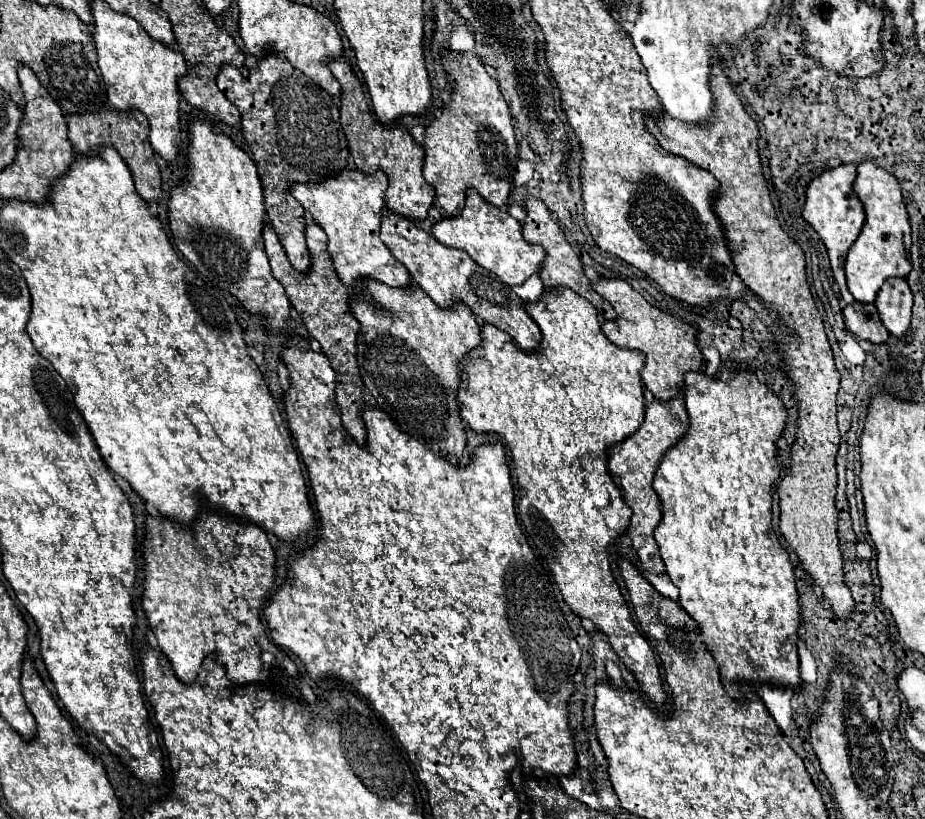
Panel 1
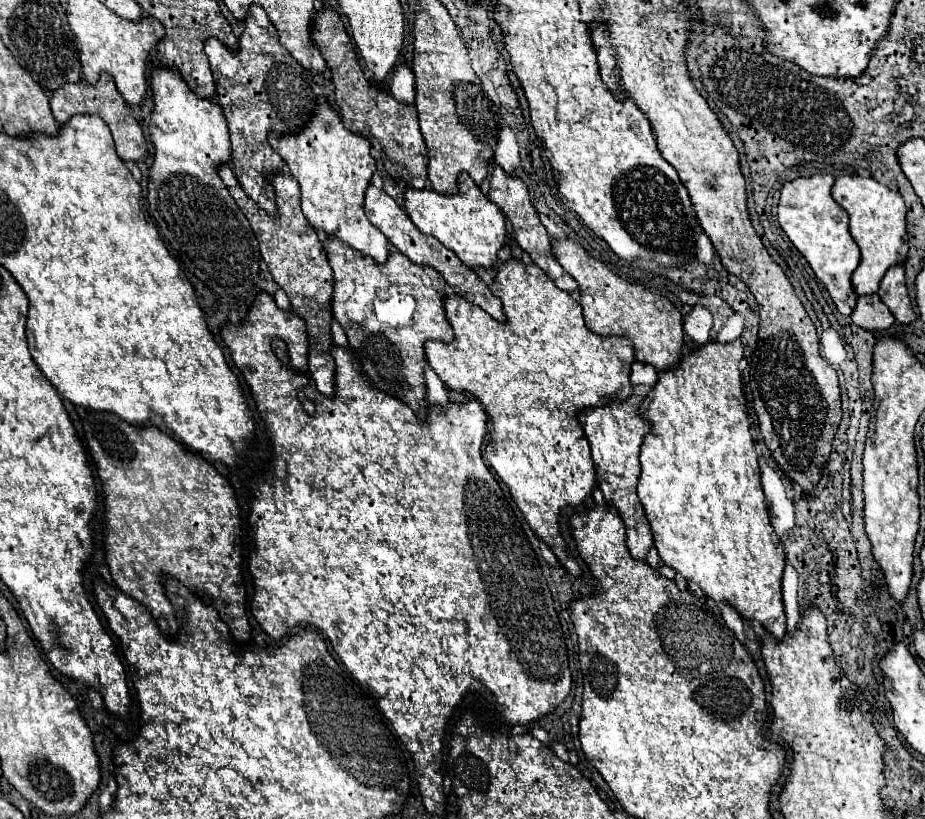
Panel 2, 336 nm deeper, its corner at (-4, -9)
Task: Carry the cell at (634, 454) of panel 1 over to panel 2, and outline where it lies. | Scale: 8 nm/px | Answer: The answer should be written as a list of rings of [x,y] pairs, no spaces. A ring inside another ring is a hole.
[[[635,386],[633,394],[623,402],[613,402],[603,408],[587,408],[581,412],[579,422],[583,424],[585,436],[591,444],[591,456],[595,462],[595,472],[599,478],[599,488],[609,506],[613,506],[627,528],[627,548],[635,560],[645,560],[653,546],[653,530],[649,528],[649,520],[643,512],[643,506],[637,496],[639,482],[639,450],[643,436],[651,430],[651,424],[643,420],[639,408],[645,396],[649,394],[649,386]]]

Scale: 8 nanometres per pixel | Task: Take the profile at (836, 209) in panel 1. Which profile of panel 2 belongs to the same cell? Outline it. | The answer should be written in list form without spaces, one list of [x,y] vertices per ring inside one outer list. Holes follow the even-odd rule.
[[[817,174],[787,182],[781,190],[777,214],[781,228],[795,244],[795,248],[807,258],[815,276],[825,284],[837,310],[849,316],[857,302],[857,294],[851,286],[851,274],[859,266],[859,246],[849,232],[849,214],[831,196],[833,184],[835,176],[829,174]]]

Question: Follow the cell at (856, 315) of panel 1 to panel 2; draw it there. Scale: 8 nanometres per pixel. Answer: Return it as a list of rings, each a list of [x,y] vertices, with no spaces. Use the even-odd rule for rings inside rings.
[[[877,294],[859,296],[857,306],[855,306],[853,314],[851,314],[851,320],[857,326],[861,326],[863,330],[869,330],[869,332],[887,330],[895,322],[893,314],[889,312],[889,308],[881,302],[881,298]]]

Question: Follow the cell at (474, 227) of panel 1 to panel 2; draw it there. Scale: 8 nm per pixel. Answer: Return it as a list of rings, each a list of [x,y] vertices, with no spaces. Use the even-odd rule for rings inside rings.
[[[469,174],[459,176],[459,194],[441,196],[431,190],[407,190],[405,210],[413,224],[429,236],[435,236],[443,246],[451,248],[465,266],[493,270],[499,250],[507,242],[507,226],[501,210],[489,202]]]

